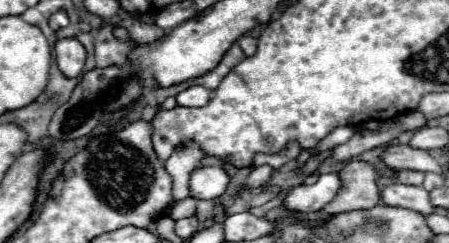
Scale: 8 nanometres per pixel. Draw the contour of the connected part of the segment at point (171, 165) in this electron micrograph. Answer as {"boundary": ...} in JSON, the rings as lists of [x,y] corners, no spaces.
{"boundary":[[[192,140],[192,142],[184,142],[178,148],[174,148],[172,156],[164,162],[166,172],[174,180],[174,188],[172,188],[174,202],[170,204],[170,208],[166,210],[166,214],[174,208],[176,200],[182,200],[182,198],[188,196],[188,178],[190,178],[190,172],[200,166],[202,158],[204,158],[202,148],[198,146],[198,142]]]}

